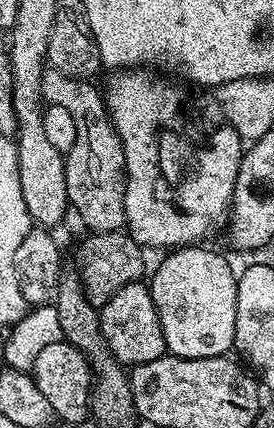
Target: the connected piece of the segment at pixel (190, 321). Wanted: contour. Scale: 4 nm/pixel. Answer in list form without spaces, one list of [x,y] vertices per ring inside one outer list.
[[[187,246],[176,248],[165,253],[166,256],[158,264],[158,269],[154,272],[154,277],[148,280],[148,287],[152,294],[152,302],[156,306],[156,314],[160,318],[160,330],[164,334],[164,342],[169,355],[179,356],[180,358],[212,358],[213,356],[227,355],[233,349],[234,335],[236,334],[236,286],[238,278],[235,269],[230,269],[230,264],[218,252],[206,248],[210,246]]]

